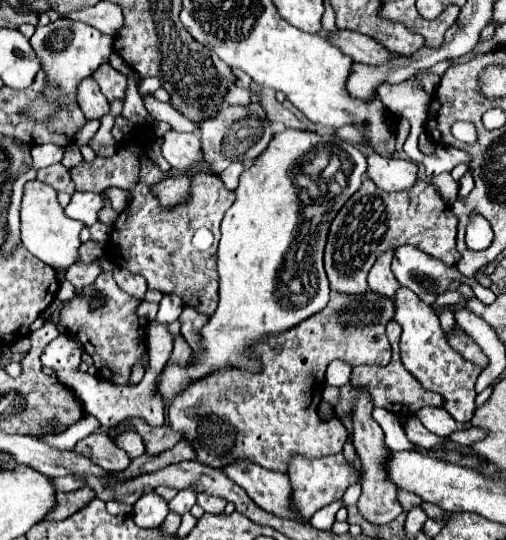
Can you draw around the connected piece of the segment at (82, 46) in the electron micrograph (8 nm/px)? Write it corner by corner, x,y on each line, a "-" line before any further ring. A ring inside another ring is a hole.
60,18
56,22
50,22
48,26
36,26
36,32
34,36
30,38
30,44
32,48
38,52
40,60
42,60
42,70
46,70
48,74
48,82
50,86
56,86
64,92
66,98
72,98
76,100
76,86
94,74
94,70
108,62
110,54
112,54
112,42
104,42
104,34
100,30
96,30
94,26
90,24
84,24
84,22
72,22
72,20
66,20
66,18
-
56,30
68,30
68,36
70,42
66,44
66,48
62,50
54,50
50,46
50,36
56,32

